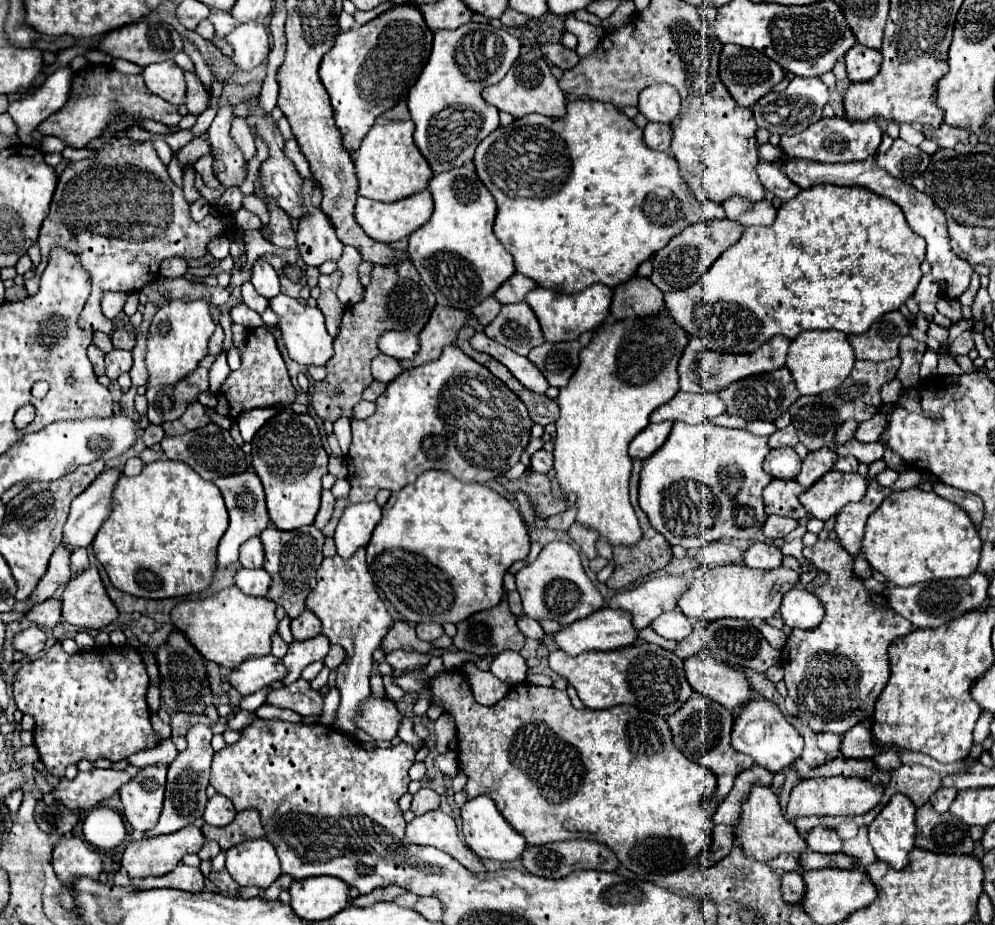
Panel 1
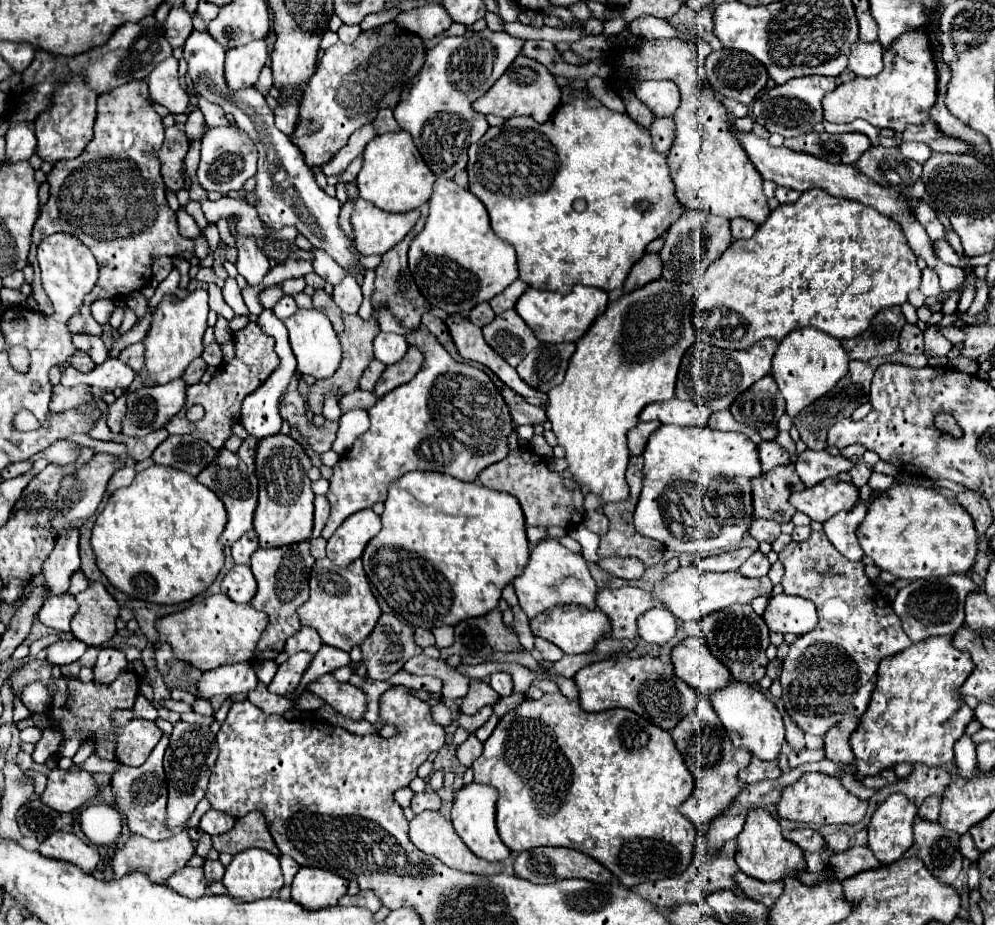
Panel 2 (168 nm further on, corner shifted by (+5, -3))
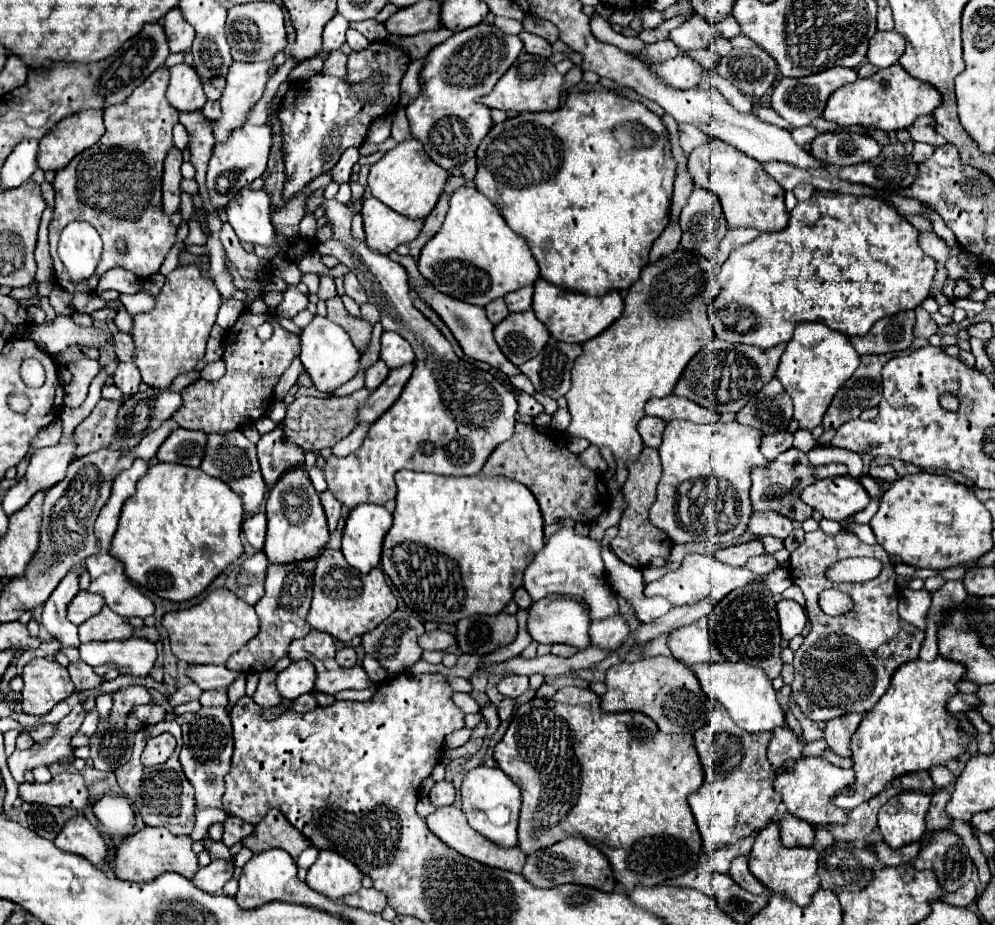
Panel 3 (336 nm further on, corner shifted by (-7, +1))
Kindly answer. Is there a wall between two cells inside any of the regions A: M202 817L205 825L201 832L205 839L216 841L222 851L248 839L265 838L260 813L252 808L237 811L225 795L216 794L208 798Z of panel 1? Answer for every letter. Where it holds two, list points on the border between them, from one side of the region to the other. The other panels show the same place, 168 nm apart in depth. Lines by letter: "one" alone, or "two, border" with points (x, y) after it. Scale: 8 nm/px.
A: two, border (238, 811), (231, 822), (222, 826), (205, 823)

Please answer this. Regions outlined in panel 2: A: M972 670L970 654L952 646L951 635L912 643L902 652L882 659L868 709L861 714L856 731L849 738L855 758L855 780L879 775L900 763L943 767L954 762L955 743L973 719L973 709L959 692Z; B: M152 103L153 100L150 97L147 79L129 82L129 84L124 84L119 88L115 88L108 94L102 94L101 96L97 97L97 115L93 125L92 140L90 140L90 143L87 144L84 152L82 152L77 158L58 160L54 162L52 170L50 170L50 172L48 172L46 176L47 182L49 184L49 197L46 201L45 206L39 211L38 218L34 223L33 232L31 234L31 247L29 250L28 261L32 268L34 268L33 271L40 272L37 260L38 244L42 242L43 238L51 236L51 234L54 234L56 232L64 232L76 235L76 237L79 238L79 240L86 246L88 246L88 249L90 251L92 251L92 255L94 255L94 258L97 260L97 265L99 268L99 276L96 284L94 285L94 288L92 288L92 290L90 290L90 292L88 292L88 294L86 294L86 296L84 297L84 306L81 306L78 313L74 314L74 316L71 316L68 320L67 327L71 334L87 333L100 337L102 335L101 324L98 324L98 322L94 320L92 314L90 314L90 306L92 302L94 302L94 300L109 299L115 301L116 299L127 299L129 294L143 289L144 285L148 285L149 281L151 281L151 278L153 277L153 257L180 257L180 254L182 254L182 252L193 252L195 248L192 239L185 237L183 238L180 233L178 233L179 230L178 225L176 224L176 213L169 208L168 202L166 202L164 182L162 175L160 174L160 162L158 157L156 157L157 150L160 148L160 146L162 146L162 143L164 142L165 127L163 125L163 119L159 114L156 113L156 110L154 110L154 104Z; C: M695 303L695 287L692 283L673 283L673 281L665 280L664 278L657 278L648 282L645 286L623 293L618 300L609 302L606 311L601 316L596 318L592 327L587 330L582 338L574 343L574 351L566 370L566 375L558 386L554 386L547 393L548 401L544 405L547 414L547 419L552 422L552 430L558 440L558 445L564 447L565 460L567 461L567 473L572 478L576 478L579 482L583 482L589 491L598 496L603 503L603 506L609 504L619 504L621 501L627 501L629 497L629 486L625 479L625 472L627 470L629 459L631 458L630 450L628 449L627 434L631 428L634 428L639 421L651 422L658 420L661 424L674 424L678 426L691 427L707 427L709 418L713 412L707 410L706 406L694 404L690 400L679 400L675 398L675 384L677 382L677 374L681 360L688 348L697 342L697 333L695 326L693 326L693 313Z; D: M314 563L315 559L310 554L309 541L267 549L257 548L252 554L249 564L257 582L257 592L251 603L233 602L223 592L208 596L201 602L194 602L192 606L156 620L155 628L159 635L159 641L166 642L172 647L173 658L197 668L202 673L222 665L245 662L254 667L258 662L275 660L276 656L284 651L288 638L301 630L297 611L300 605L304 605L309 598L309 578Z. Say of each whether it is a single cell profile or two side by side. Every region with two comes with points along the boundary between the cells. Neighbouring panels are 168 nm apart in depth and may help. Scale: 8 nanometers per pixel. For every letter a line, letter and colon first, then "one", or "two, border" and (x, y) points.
A: one
B: one
C: two, border (674, 398), (651, 401), (639, 413), (639, 420)
D: two, border (249, 605), (262, 611), (267, 617), (267, 623), (247, 660), (248, 662)

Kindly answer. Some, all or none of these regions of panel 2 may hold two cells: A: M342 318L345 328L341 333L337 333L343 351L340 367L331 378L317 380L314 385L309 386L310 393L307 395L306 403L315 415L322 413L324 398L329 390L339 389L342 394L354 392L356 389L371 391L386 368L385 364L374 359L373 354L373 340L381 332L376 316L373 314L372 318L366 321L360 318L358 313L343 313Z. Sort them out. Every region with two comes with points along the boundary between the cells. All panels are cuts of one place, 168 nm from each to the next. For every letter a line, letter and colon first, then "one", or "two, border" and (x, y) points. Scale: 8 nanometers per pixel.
A: two, border (373, 358), (359, 377), (358, 388)

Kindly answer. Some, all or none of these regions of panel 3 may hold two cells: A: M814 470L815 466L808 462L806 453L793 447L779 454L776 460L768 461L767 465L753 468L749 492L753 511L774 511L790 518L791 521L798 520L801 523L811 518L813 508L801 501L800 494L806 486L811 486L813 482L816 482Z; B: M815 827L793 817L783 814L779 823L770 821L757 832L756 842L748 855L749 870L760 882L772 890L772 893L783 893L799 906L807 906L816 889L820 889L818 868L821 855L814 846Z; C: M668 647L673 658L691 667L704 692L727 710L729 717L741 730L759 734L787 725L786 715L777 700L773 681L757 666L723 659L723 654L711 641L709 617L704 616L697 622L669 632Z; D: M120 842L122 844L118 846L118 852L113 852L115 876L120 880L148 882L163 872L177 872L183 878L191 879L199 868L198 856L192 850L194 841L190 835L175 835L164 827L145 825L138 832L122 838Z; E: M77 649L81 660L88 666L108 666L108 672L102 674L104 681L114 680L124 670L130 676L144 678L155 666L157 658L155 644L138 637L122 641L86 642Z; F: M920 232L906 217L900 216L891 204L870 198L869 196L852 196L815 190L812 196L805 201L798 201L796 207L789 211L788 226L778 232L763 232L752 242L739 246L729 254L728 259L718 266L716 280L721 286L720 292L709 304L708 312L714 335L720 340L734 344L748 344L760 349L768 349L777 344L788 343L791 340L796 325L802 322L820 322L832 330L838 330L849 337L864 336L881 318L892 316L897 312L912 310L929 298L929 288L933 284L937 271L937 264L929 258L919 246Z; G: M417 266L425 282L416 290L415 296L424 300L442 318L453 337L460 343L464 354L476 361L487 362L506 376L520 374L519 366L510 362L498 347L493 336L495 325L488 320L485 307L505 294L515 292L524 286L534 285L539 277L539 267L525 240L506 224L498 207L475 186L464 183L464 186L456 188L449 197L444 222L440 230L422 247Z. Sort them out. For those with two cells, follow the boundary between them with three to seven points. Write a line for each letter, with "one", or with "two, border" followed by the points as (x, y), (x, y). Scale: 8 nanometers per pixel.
A: one
B: two, border (779, 823), (780, 841), (784, 845), (788, 847), (802, 846), (812, 848)
C: two, border (725, 661), (708, 662), (691, 667)
D: one
E: one
F: one
G: two, border (425, 282), (428, 282), (435, 289), (449, 297), (455, 297), (467, 303), (484, 307)

